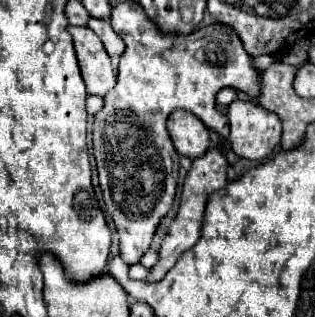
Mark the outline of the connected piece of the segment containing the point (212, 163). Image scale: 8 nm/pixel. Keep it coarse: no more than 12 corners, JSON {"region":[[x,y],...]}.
{"region":[[221,147],[193,159],[181,207],[147,281],[197,243],[207,197],[227,185]]}

